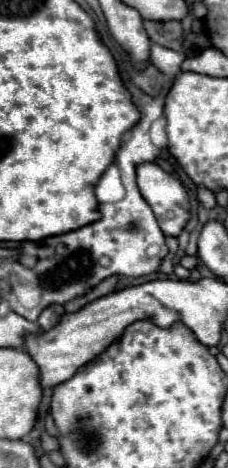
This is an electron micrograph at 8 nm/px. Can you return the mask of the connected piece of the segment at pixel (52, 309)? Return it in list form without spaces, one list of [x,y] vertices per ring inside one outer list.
[[[49,305],[41,311],[41,315],[39,315],[41,329],[49,329],[49,327],[53,327],[58,323],[59,316],[56,313],[59,313],[59,315],[63,313],[63,305]]]

